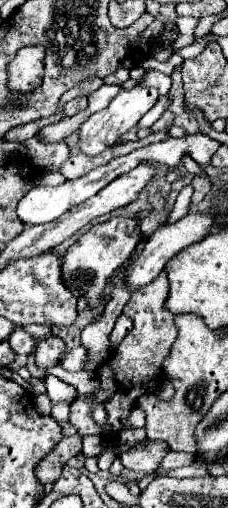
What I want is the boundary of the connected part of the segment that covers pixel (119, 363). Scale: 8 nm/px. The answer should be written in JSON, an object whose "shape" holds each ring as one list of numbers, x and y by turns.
{"shape":[[162,270,160,276,152,280,152,284,146,284,144,288,136,288,132,298,126,302,124,314,132,318,134,328,120,342,114,356,106,364,102,364,96,372,98,380,102,382,102,390,96,394,96,398,106,406,108,428,100,430,90,418,90,404,86,404,84,398,78,398,70,404,70,424,78,428,80,436,86,436,86,434,102,434,104,438,116,436,120,430,130,426,126,418,134,408,136,400,156,390,158,386,156,374,162,370,162,362,178,334,174,326,174,316,164,308,164,300,168,300,168,276,164,276,164,270]]}

